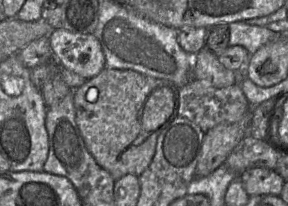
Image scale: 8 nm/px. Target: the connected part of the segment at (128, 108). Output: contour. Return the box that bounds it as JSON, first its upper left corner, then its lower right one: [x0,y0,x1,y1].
[73,67,179,180]

